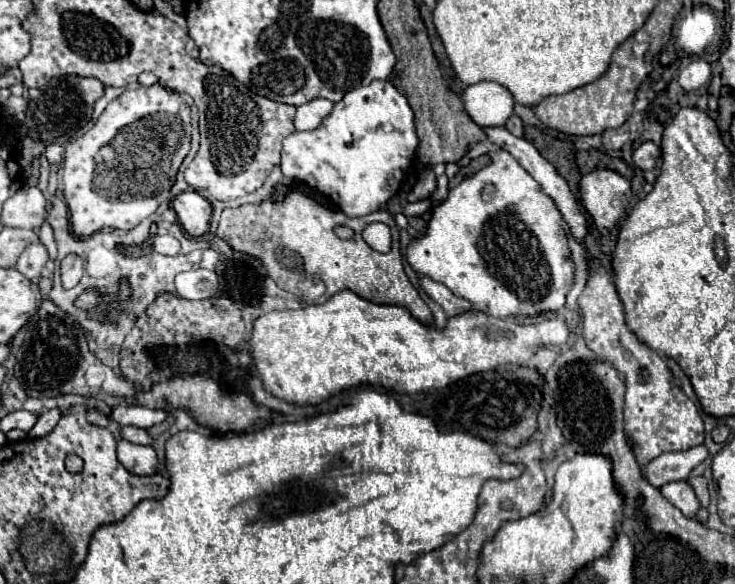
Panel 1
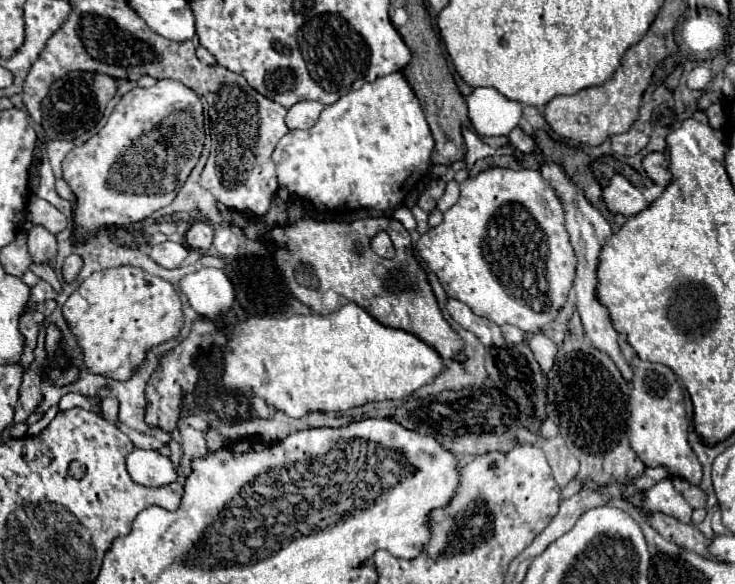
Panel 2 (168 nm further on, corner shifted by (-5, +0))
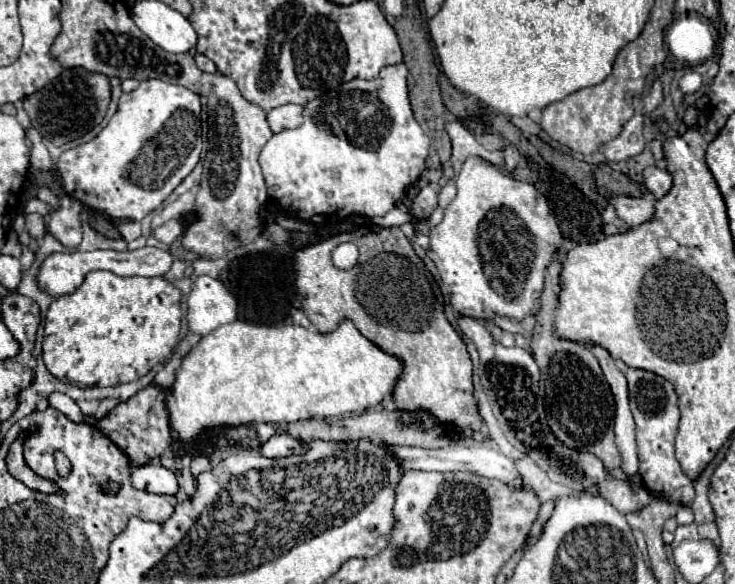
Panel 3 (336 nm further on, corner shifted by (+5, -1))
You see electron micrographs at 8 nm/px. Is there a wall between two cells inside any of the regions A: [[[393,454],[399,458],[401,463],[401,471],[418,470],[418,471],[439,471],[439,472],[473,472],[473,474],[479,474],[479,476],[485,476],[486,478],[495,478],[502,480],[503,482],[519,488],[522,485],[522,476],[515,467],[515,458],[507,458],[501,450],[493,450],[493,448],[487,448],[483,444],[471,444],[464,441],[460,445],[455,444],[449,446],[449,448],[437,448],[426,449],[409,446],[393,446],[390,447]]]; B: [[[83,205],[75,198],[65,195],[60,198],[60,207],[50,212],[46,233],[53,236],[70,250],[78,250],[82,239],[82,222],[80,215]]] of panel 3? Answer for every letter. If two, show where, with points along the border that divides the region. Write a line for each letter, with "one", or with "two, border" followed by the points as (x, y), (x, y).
A: one
B: one

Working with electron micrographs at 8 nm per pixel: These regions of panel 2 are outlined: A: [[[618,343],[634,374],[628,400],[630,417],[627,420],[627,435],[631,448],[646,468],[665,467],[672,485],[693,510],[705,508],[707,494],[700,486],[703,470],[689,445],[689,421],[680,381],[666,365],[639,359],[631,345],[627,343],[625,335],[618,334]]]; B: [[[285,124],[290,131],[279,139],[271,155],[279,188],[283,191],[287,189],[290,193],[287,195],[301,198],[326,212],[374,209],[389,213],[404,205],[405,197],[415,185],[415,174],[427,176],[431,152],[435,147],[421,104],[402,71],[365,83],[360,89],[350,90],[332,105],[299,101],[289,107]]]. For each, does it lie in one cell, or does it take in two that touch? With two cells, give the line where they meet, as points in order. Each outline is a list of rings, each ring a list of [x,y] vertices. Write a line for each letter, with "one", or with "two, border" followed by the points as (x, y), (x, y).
A: two, border (672, 480), (678, 476), (699, 486)
B: two, border (324, 106), (320, 111), (318, 119), (310, 127), (290, 130)

